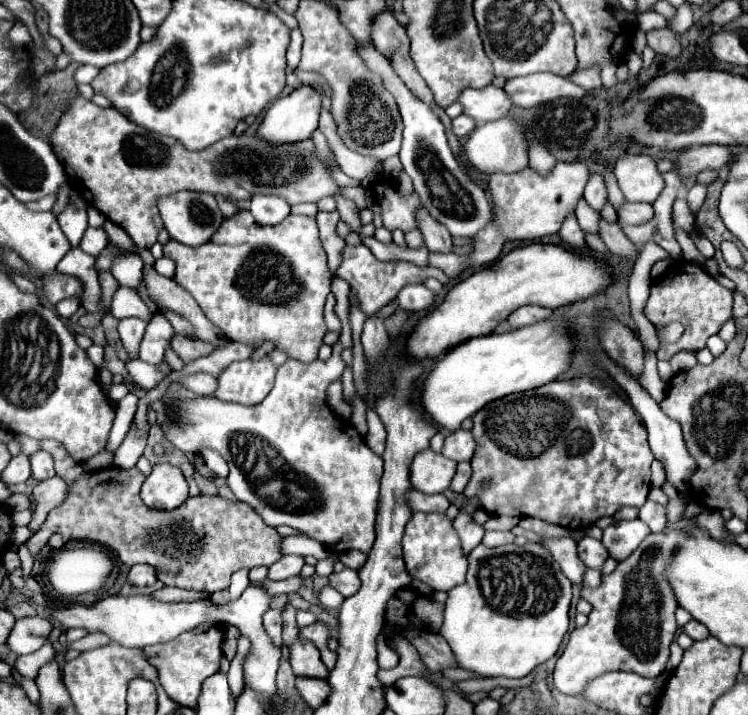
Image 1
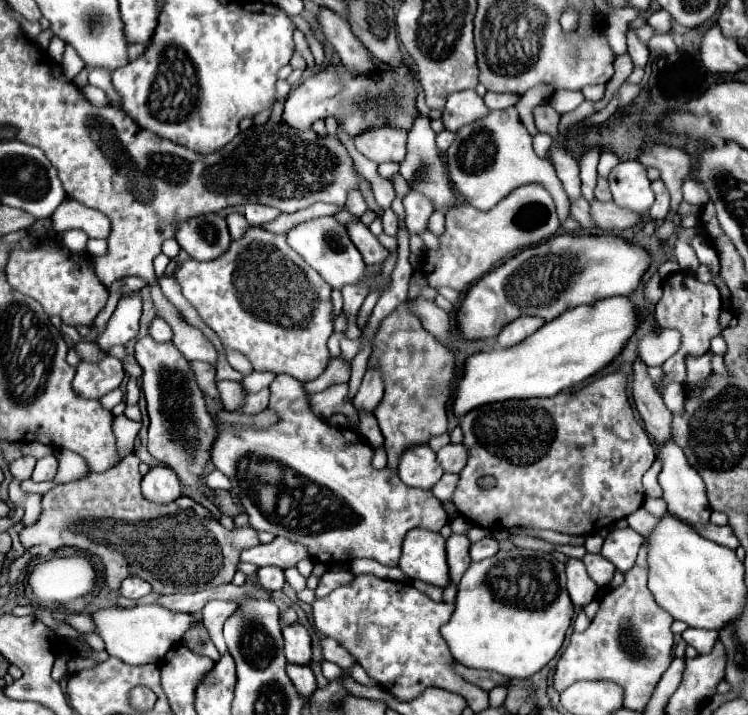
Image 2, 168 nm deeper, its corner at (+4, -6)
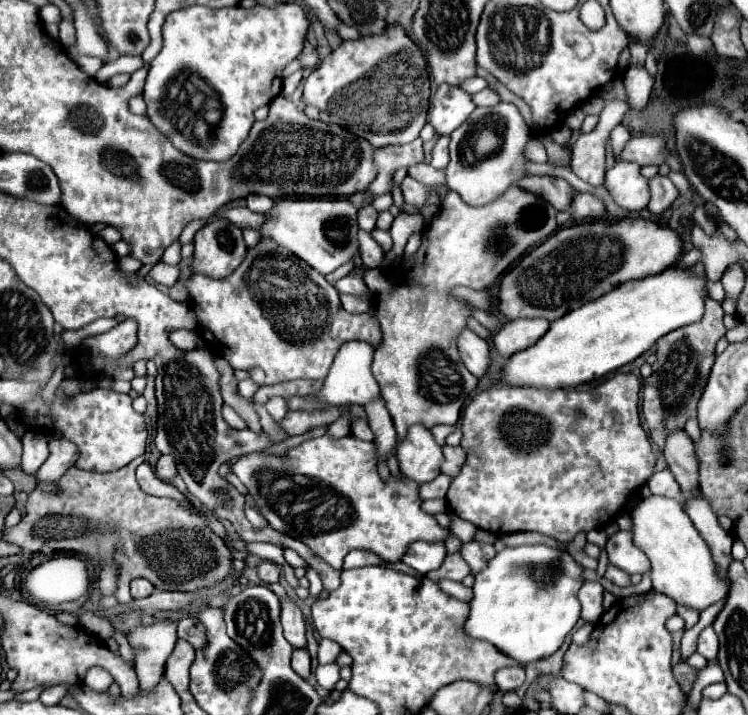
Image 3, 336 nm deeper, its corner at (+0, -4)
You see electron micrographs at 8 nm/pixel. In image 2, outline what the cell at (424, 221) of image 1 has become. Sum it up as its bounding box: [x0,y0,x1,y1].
[403,191,433,235]

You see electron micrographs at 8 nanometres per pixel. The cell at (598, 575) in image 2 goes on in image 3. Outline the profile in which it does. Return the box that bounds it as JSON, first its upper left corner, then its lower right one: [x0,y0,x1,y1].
[605,565,631,587]

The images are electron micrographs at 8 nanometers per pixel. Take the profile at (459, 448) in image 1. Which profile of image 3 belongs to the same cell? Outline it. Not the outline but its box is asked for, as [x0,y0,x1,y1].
[441,447,465,477]

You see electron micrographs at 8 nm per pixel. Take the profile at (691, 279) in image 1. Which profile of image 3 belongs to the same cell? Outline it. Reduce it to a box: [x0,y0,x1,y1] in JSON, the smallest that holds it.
[643,299,725,449]

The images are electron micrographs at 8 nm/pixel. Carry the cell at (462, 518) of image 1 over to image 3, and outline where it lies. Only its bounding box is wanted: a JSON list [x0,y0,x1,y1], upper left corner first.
[425,553,471,581]

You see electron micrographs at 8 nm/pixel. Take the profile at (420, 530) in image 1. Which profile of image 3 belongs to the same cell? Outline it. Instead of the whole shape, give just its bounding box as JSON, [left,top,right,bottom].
[401,541,447,575]

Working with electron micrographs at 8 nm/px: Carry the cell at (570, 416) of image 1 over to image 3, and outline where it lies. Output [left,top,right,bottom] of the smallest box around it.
[447,373,651,543]

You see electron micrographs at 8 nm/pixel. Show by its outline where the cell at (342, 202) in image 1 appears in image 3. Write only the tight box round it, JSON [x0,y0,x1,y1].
[359,231,385,269]

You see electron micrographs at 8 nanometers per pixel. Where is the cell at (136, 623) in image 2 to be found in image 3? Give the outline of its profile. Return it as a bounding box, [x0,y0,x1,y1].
[127,621,177,691]

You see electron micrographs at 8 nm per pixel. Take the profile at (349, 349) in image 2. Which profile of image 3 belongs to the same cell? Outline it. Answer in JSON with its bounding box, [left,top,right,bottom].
[315,341,381,405]

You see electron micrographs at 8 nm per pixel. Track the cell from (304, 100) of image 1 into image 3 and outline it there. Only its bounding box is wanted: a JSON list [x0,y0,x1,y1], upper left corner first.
[303,23,429,147]

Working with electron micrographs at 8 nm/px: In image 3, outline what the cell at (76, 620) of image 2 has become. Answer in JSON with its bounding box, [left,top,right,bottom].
[113,631,135,667]

